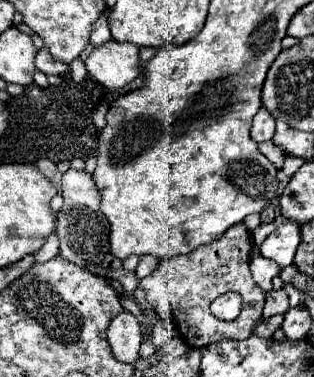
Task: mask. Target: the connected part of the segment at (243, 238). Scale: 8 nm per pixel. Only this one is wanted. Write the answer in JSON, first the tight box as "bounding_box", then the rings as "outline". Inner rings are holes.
{"bounding_box":[157,223,265,349],"outline":[[[243,223],[231,225],[217,241],[211,245],[203,245],[187,255],[177,255],[171,259],[165,259],[157,265],[157,269],[163,273],[167,293],[169,293],[169,307],[171,315],[177,321],[177,329],[181,339],[195,349],[203,349],[211,343],[221,343],[223,339],[241,341],[251,335],[251,327],[257,319],[261,319],[265,293],[255,285],[251,271],[249,271],[249,257],[251,257],[251,235],[245,229]],[[235,291],[243,299],[243,309],[237,319],[233,321],[221,321],[211,311],[209,305],[215,297]]]}

